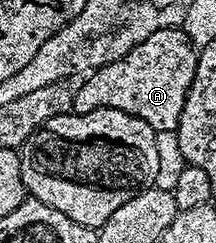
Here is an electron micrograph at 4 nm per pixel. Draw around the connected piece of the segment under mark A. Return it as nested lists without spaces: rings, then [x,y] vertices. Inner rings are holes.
[[[174,27],[155,31],[155,35],[147,35],[143,43],[139,43],[130,53],[123,55],[121,60],[112,61],[92,70],[82,80],[86,81],[81,86],[76,86],[73,94],[73,112],[90,113],[96,109],[118,109],[143,119],[143,123],[150,125],[154,133],[174,131],[183,115],[183,103],[187,99],[187,91],[195,79],[198,56],[198,50],[183,28]]]

